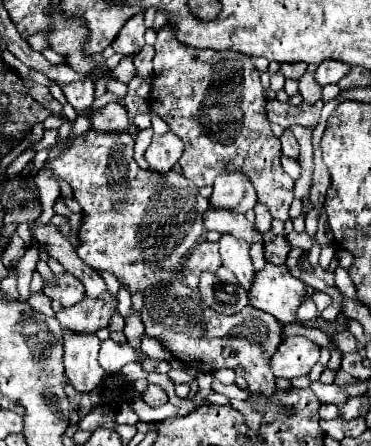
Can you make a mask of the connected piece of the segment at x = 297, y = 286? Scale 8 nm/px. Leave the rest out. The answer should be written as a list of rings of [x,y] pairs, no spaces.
[[[265,265],[255,271],[253,287],[249,291],[249,303],[261,311],[269,311],[281,323],[293,323],[301,297],[305,295],[305,285],[289,273],[285,265]]]

